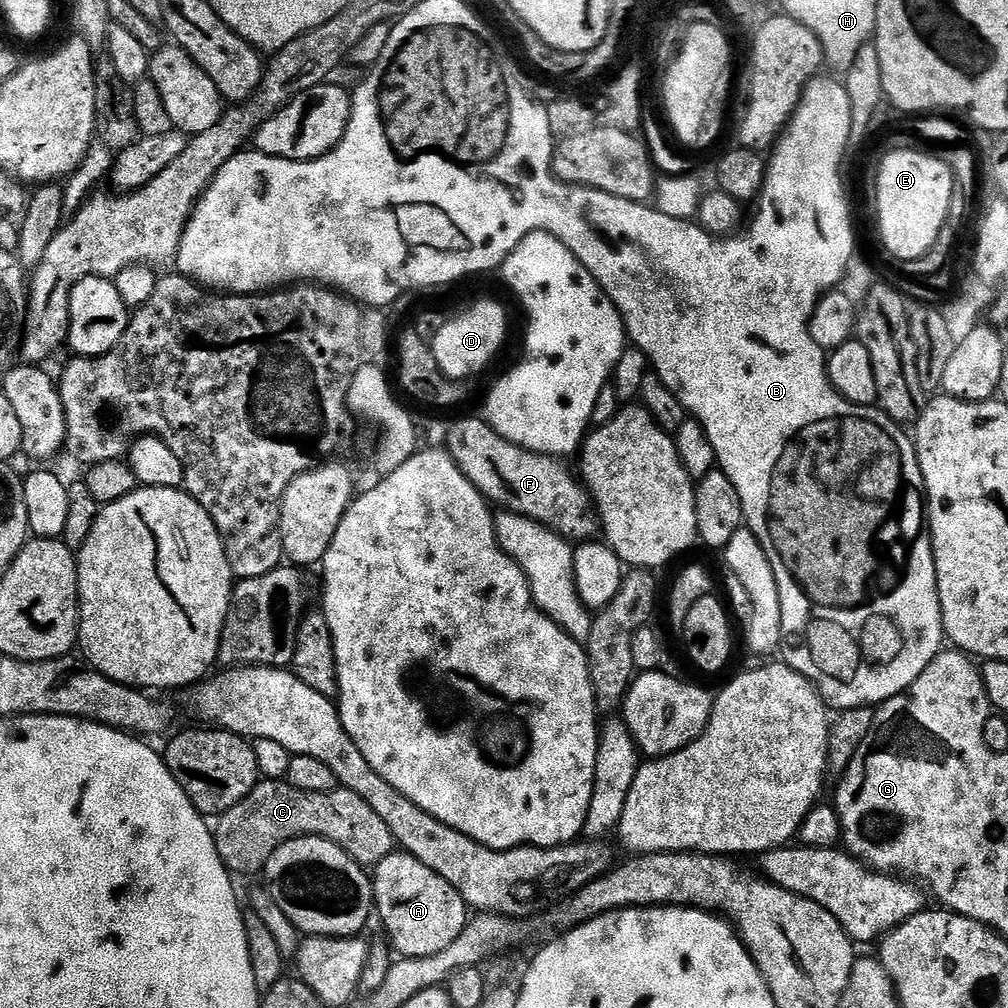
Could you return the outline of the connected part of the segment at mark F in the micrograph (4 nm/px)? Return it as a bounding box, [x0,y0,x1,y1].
[446,416,598,542]

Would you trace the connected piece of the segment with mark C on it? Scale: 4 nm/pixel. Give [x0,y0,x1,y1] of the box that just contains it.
[215,779,394,876]

